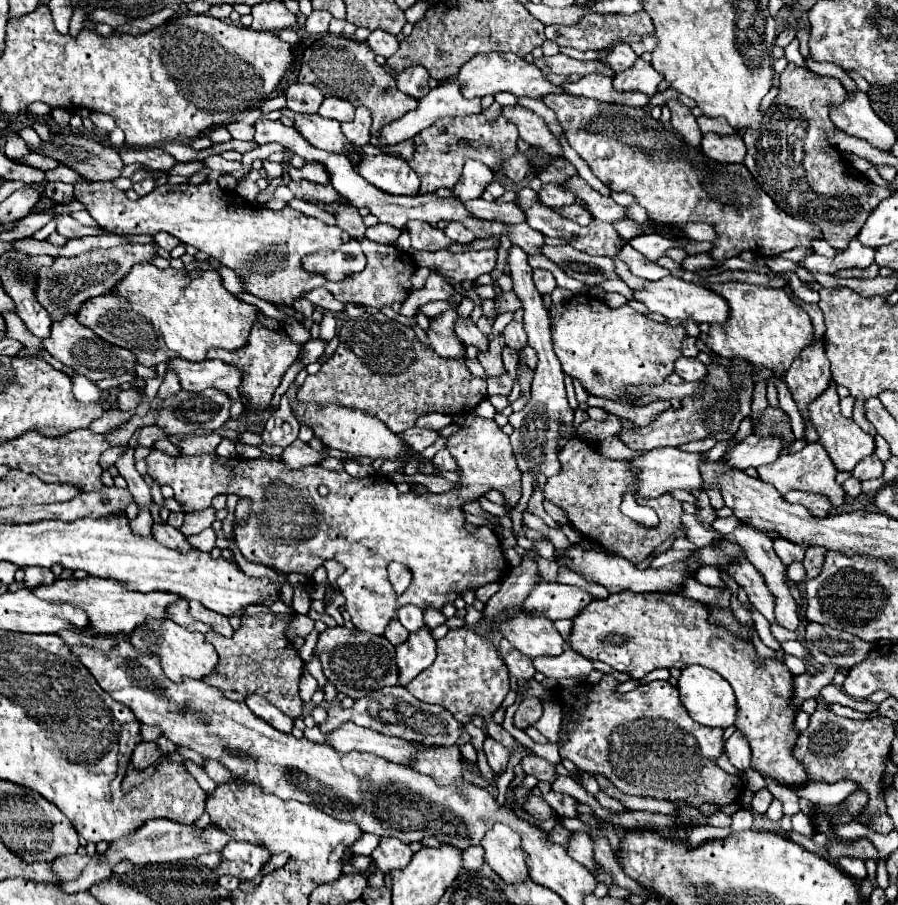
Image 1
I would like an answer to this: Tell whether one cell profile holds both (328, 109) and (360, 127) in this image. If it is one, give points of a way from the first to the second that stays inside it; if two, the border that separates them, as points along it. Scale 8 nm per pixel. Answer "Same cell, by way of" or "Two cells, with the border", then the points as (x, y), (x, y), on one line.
Two cells, with the border (341, 124), (350, 122), (351, 120), (355, 119), (355, 108)

